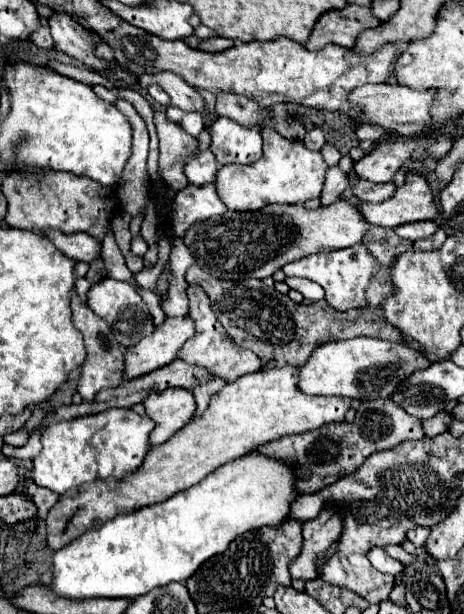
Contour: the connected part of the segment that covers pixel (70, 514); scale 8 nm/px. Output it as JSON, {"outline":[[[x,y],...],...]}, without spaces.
{"outline":[[[292,364],[288,368],[258,370],[258,372],[242,376],[236,382],[222,388],[210,400],[210,406],[202,414],[202,418],[192,418],[190,424],[186,424],[182,430],[178,430],[168,442],[164,442],[160,446],[152,446],[150,452],[146,454],[142,466],[136,472],[132,472],[132,476],[128,474],[120,482],[114,478],[108,478],[104,482],[96,480],[92,484],[72,488],[66,494],[62,494],[60,500],[56,502],[56,506],[46,516],[48,546],[52,550],[64,548],[66,544],[70,544],[70,540],[76,540],[82,532],[90,530],[94,520],[110,520],[116,514],[128,514],[132,510],[152,506],[156,502],[164,502],[170,496],[174,496],[176,492],[198,484],[200,480],[204,480],[210,472],[214,472],[222,464],[240,458],[242,454],[254,450],[256,446],[260,446],[264,442],[272,442],[272,440],[288,436],[288,434],[308,432],[308,430],[320,428],[322,424],[328,424],[328,422],[344,422],[344,414],[352,408],[352,400],[342,398],[342,396],[308,396],[308,394],[300,392],[300,388],[296,388],[298,376],[300,376],[300,368],[292,368]]]}

